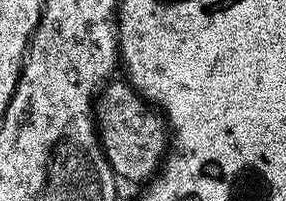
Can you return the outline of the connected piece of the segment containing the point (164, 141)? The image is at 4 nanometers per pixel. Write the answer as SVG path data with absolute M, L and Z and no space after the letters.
M112 80L100 92L95 102L95 124L99 130L99 145L105 159L120 182L147 183L158 174L169 148L167 122L158 108L144 101L126 80Z

